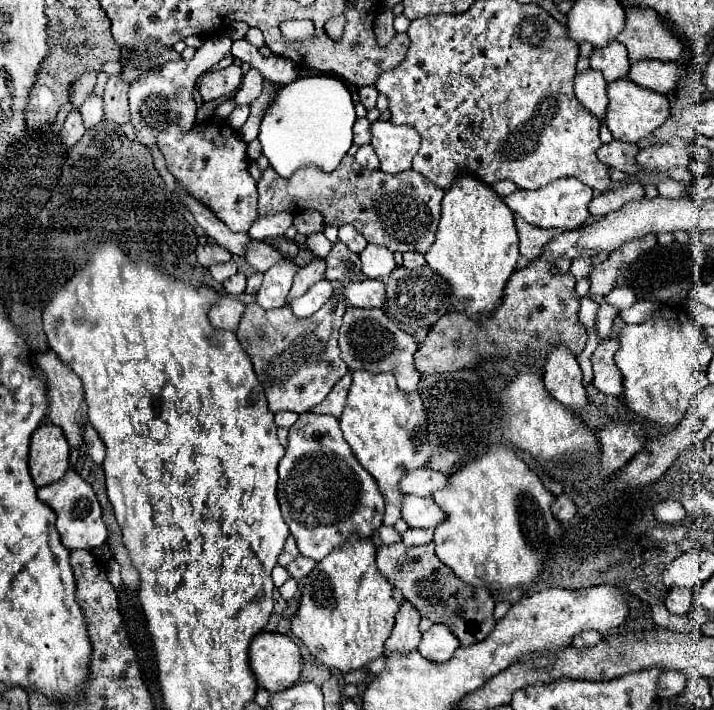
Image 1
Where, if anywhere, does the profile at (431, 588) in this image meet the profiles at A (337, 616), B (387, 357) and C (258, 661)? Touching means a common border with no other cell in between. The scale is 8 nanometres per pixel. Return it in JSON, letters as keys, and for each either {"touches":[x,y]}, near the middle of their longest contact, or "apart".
{"A":{"touches":[380,570]},"B":"apart","C":"apart"}

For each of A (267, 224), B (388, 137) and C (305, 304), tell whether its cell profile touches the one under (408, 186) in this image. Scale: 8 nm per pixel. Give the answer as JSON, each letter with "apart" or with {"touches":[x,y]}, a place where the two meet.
{"A":{"touches":[276,213]},"B":{"touches":[395,173]},"C":"apart"}

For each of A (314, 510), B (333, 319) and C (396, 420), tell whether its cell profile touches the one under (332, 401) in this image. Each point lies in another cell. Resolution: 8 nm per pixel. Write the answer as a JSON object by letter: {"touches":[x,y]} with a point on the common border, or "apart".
{"A":{"touches":[324,414]},"B":{"touches":[330,390]},"C":{"touches":[347,395]}}

